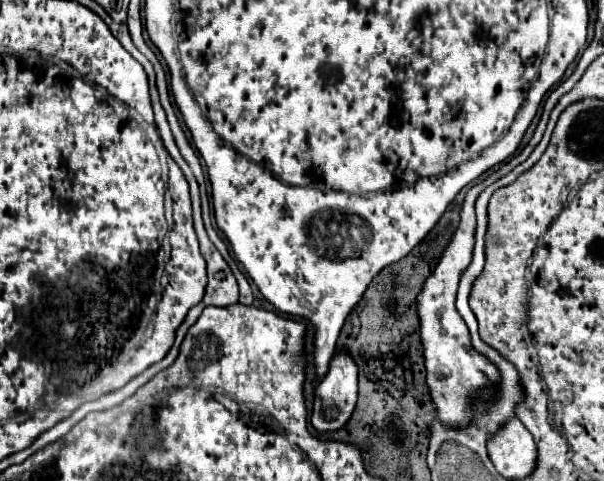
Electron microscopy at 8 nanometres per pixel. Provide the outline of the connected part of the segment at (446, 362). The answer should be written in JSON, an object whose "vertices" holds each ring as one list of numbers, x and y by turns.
{"vertices":[[545,117,543,121,537,125,537,133,533,137,533,141,525,147,525,151,519,157,513,157,511,161,507,161,499,171,491,173,487,179,479,181,477,185,473,185,463,201,461,207,461,223,457,227,457,231,451,235,449,245,445,247,435,271,427,277,419,297,417,297,417,313,419,313,419,321,421,321,421,343,423,343,423,355,425,355,425,369,427,369,427,385,431,387,431,395,433,401,437,405,439,417,445,425,467,425,471,419,471,397,485,385,491,385,499,379,497,369,493,367,493,363,489,363,483,355,479,355,473,347,471,347,471,339,469,339,469,331,465,321,461,319,461,315,455,309,455,295,457,295,457,283,459,277,463,273,463,269,469,265,471,261,471,251,473,251,473,235,475,235,475,199,477,195,491,185,495,179,503,177,511,167,515,167,517,163,521,163,529,151,533,149,535,141,541,137,545,129]]}

